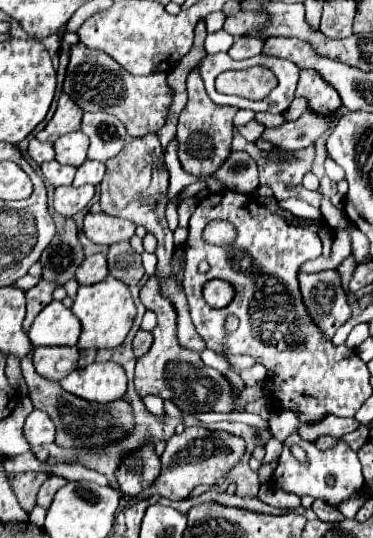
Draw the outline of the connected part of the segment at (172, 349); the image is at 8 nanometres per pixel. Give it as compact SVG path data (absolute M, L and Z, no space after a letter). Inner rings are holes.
M152 276L140 290L140 300L146 306L146 310L154 312L158 316L158 326L152 330L154 334L154 344L148 350L148 354L140 356L136 360L136 376L134 376L134 386L136 392L144 398L148 394L156 394L164 400L172 400L184 414L196 414L196 412L232 412L240 404L254 402L262 398L262 388L260 386L244 386L240 396L232 394L230 384L226 378L214 370L202 364L198 352L192 352L188 348L182 348L176 338L176 312L174 306L160 296L160 282Z

